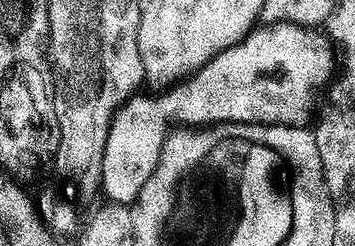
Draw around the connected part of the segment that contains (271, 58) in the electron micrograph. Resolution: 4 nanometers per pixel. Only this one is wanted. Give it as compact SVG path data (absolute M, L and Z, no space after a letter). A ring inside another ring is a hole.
M288 21L255 27L240 44L217 53L207 65L200 67L185 81L169 88L165 92L166 95L152 101L142 97L143 95L131 97L114 114L114 121L110 124L108 143L104 147L101 192L107 193L110 196L107 198L114 203L133 203L138 198L148 175L152 175L158 165L162 144L168 136L166 121L182 120L178 122L192 127L213 127L219 123L290 125L293 129L309 126L316 113L314 100L317 99L318 92L320 97L323 90L329 86L336 69L335 46L325 32L318 32L322 31Z

